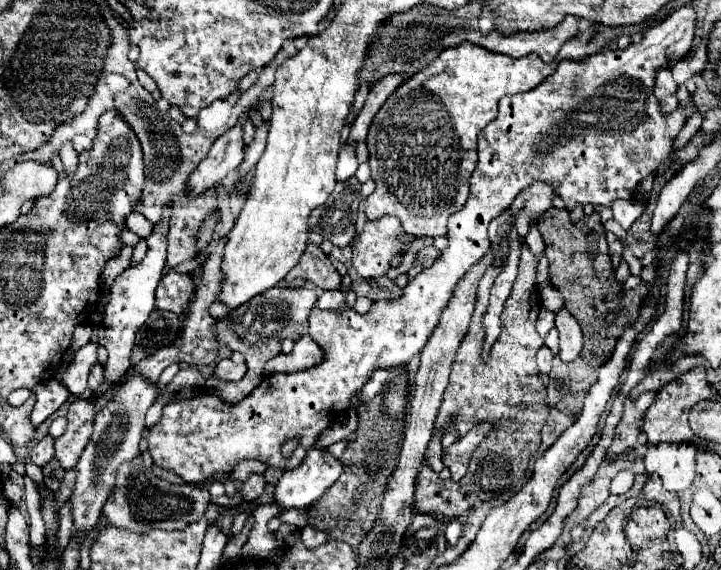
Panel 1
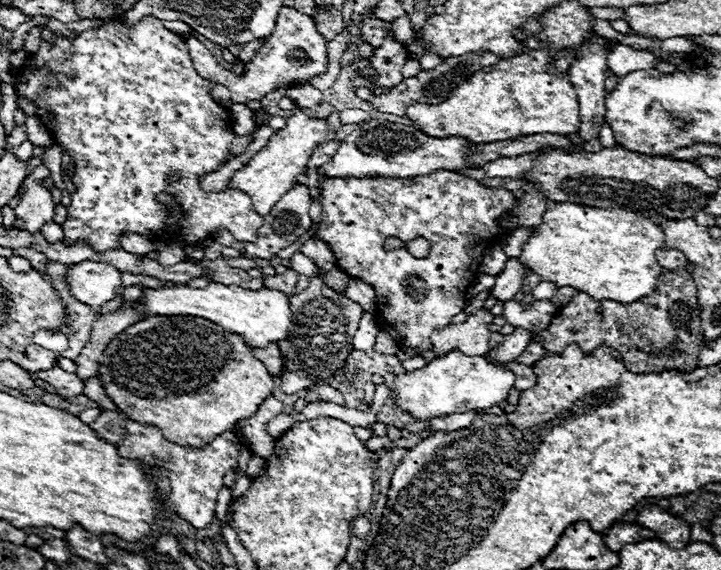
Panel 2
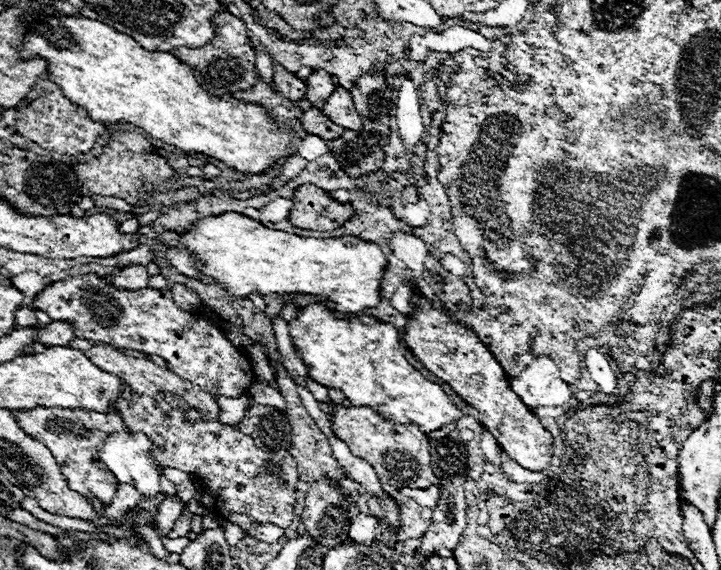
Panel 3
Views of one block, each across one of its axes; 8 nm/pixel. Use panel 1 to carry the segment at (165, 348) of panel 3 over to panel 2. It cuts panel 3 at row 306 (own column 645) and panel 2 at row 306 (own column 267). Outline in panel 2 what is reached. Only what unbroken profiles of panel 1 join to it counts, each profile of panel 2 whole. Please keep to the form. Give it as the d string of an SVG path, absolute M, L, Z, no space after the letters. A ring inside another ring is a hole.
M446 170L414 178L328 178L320 184L320 190L322 214L316 236L334 250L336 262L346 274L374 288L378 308L376 316L382 330L390 332L400 348L414 350L428 350L432 332L448 326L452 316L464 310L466 290L472 282L472 274L478 272L476 266L482 262L482 252L500 240L500 220L510 214L518 202L510 190L488 188L480 180ZM388 236L402 242L426 238L430 242L430 254L426 258L414 258L406 248L388 252L384 250L384 240Z

